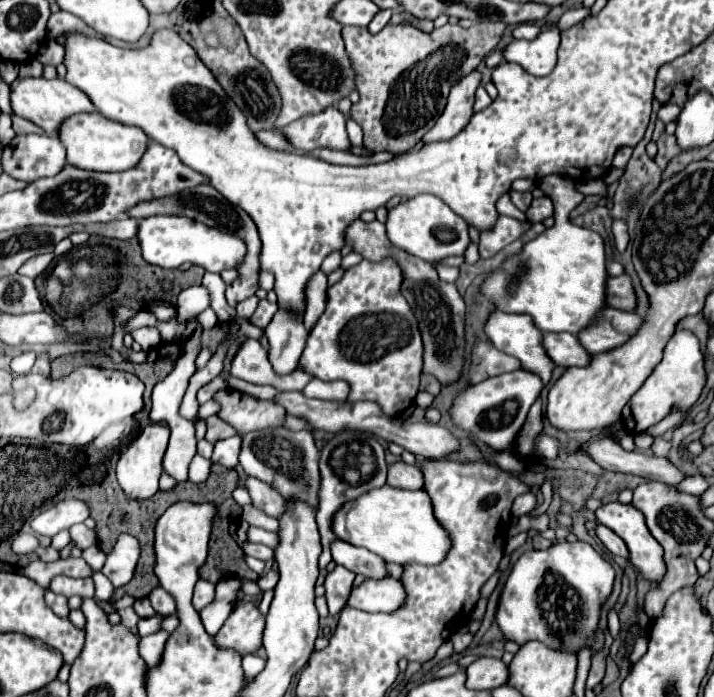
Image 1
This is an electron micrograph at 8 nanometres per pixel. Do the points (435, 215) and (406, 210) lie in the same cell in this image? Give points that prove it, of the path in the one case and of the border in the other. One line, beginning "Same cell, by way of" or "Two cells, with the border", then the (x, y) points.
Same cell, by way of (420, 216)

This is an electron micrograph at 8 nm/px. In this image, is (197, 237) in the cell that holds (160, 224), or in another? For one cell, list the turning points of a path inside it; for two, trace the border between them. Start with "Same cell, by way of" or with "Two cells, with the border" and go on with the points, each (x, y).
Same cell, by way of (168, 227)

